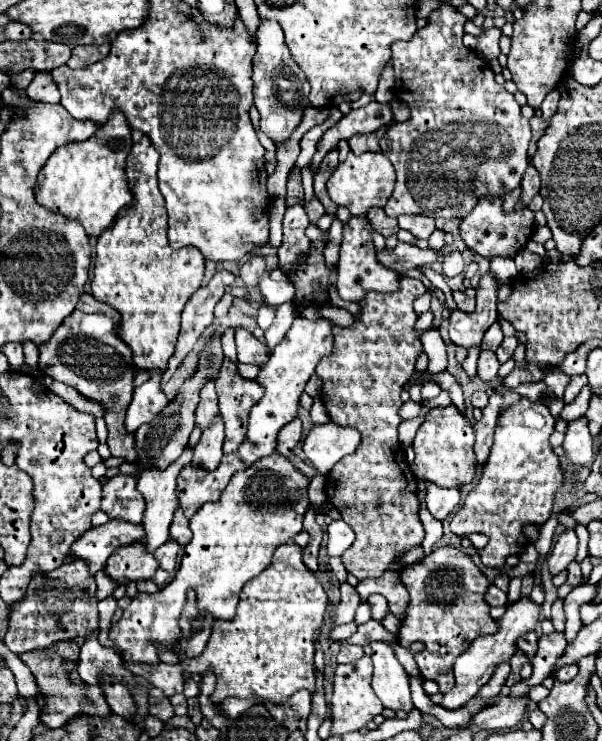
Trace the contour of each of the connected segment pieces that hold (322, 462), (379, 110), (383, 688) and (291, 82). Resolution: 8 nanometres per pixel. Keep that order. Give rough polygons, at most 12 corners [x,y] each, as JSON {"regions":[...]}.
{"regions":[[[332,421],[314,425],[304,453],[320,475],[354,453],[360,433]],[[372,101],[330,127],[310,165],[316,173],[322,157],[338,141],[372,133],[392,121],[390,103]],[[372,643],[372,689],[386,709],[410,711],[410,677],[386,643]],[[276,21],[252,63],[260,129],[276,145],[300,125],[310,83]]]}

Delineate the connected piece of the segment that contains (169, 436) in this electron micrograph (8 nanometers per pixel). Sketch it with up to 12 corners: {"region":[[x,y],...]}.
{"region":[[220,337],[212,359],[184,379],[178,395],[136,431],[138,463],[164,469],[194,429],[200,389],[224,361]]}

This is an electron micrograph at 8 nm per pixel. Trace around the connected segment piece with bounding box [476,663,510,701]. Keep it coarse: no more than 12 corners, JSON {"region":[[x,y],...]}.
{"region":[[498,665],[498,671],[482,687],[476,699],[494,701],[508,679],[510,665]]}

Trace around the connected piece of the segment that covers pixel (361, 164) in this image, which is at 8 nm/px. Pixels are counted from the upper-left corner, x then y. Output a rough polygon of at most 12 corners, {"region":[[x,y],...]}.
{"region":[[348,153],[328,195],[352,215],[384,207],[394,167],[382,153]]}

